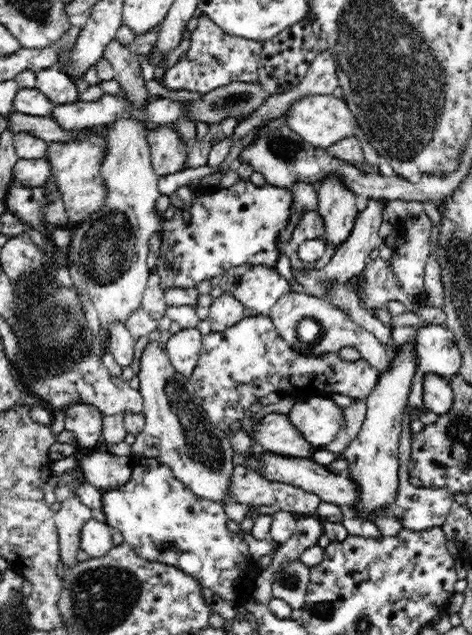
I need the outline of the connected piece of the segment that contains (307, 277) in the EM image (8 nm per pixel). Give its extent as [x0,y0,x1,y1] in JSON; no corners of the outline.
[291,198,385,298]

